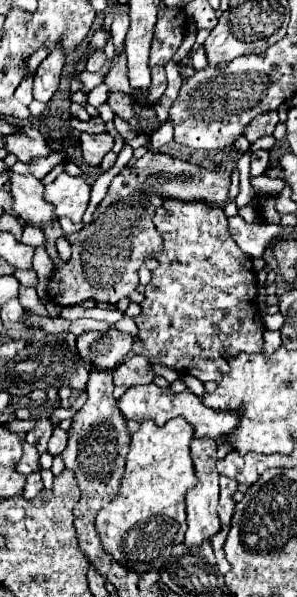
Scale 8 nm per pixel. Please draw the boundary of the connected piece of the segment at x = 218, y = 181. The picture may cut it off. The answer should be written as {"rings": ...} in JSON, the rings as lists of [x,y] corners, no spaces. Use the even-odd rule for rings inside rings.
{"rings":[[[147,151],[133,167],[123,167],[121,173],[111,181],[109,191],[93,213],[89,227],[65,235],[59,221],[53,221],[43,229],[47,237],[47,253],[55,261],[55,273],[49,283],[49,297],[63,307],[79,305],[85,299],[117,303],[123,297],[129,297],[139,285],[139,267],[145,265],[145,259],[157,259],[163,251],[163,237],[153,225],[153,197],[163,201],[177,199],[221,205],[227,201],[229,185],[229,171],[209,171],[165,153]],[[59,237],[65,237],[71,243],[73,255],[69,261],[63,261],[55,251],[55,239]]]}

